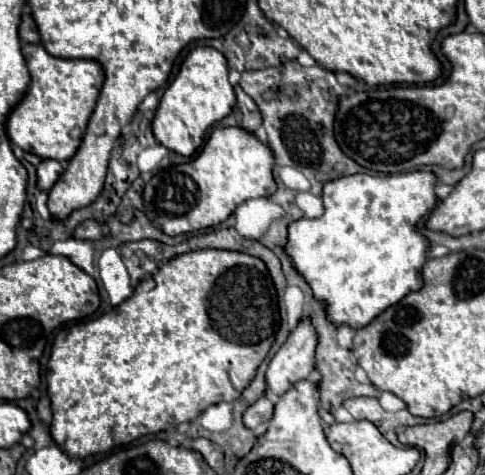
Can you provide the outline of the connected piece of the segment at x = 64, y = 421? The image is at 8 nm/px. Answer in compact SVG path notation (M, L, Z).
M191 250L183 256L175 256L169 262L165 262L153 276L139 282L133 296L127 298L123 304L115 306L111 312L87 321L74 323L69 328L62 329L53 342L51 358L47 364L47 388L53 408L53 424L51 424L51 436L61 446L63 452L67 452L71 458L85 458L89 454L103 454L113 450L115 446L129 444L145 434L157 434L163 430L177 428L183 422L195 420L205 408L217 404L217 402L233 402L241 396L241 392L249 386L249 382L255 378L255 372L259 364L265 360L275 334L279 330L279 306L277 306L277 290L269 276L267 266L263 260L249 256L245 252L231 252L231 250Z

